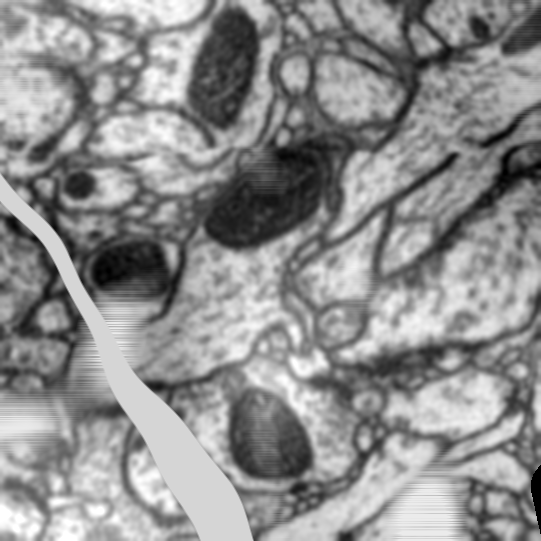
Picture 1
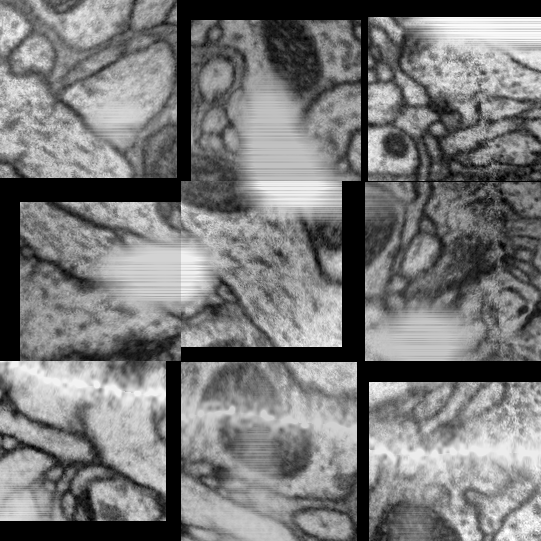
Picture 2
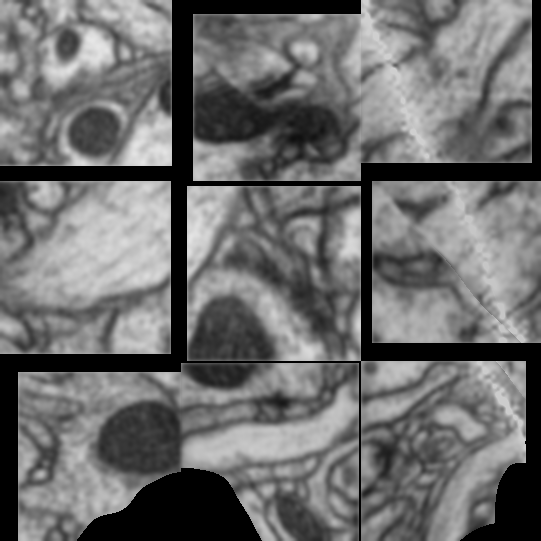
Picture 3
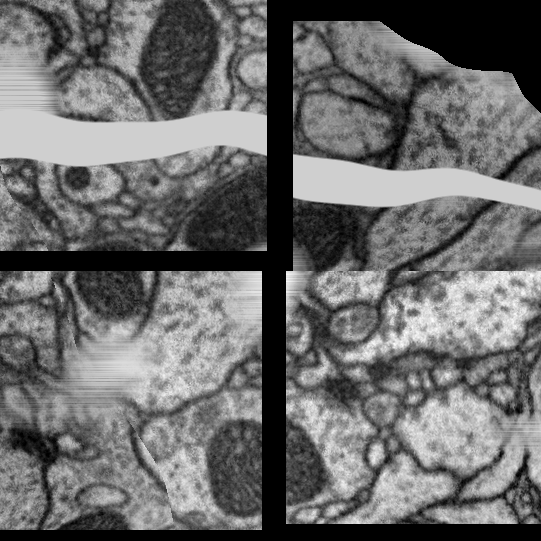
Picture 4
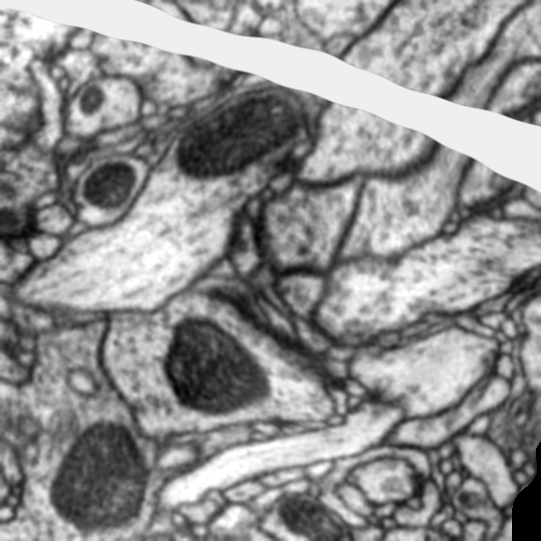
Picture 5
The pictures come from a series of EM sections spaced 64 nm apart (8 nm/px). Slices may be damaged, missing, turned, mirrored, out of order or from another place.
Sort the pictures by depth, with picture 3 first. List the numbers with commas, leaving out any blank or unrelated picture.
3, 5, 2, 1, 4

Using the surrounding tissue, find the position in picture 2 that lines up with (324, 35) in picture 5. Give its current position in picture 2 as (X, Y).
(143, 129)

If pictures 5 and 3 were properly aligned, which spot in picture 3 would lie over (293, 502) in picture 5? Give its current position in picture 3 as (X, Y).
(286, 501)

